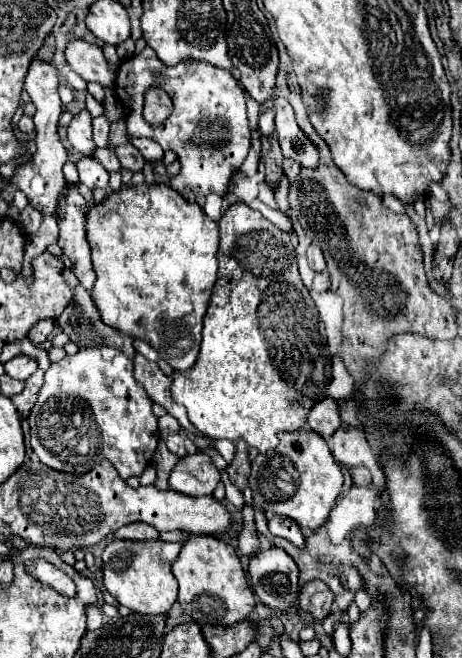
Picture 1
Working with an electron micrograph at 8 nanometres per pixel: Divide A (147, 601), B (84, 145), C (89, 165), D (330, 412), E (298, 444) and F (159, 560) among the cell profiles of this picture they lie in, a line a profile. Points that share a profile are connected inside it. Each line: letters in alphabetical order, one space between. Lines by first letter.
A F
B
C
D
E

